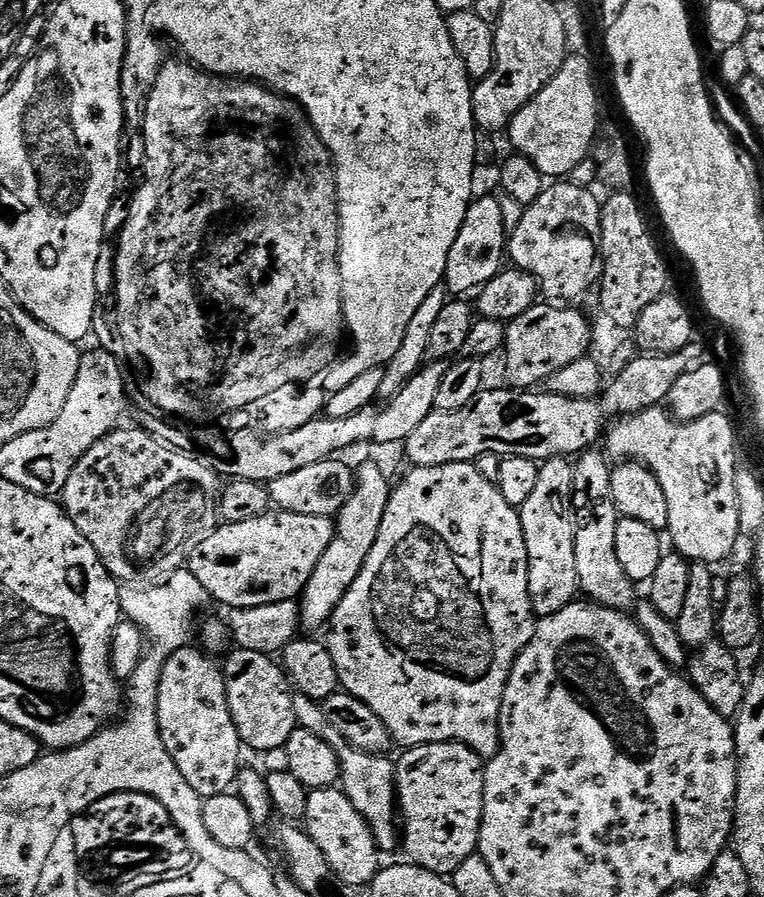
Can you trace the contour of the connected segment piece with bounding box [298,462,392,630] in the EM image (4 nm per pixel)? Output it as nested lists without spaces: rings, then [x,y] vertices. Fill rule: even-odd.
[[[366,462],[356,470],[357,486],[348,502],[336,515],[336,534],[328,545],[326,553],[314,568],[310,581],[304,587],[298,600],[301,627],[306,630],[323,629],[330,621],[333,610],[347,594],[354,579],[358,578],[374,542],[381,529],[389,504],[392,484],[389,483],[383,470],[374,462]]]

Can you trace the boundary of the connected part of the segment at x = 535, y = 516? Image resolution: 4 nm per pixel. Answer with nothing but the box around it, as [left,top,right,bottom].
[518,459,580,617]

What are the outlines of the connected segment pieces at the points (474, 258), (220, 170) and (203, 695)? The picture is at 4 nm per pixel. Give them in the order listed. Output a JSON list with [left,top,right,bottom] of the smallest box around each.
[[443,196,508,296],[114,58,346,424],[158,647,242,797]]

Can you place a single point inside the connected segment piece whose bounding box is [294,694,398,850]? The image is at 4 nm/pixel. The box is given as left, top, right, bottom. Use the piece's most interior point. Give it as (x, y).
(369, 781)

